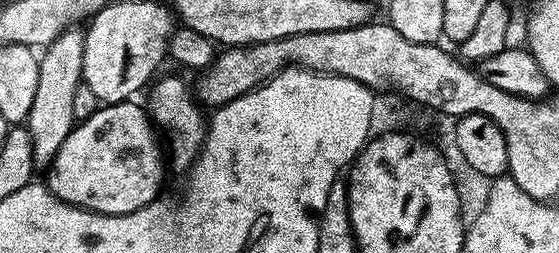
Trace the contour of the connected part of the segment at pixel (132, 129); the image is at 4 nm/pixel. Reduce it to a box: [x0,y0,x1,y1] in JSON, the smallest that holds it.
[45,100,163,216]

